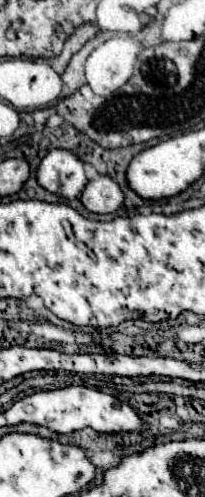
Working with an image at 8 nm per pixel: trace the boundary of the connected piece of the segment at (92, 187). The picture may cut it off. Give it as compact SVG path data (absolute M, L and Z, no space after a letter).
M100 175L98 179L88 181L80 197L80 203L92 213L114 213L122 201L124 195L118 183L108 175Z

